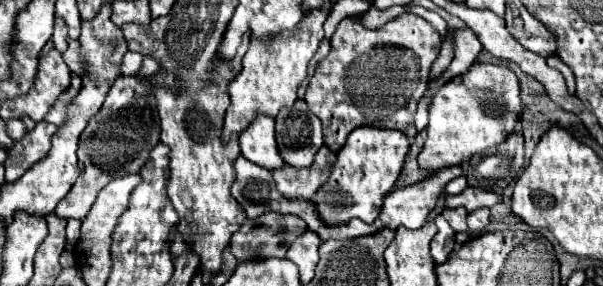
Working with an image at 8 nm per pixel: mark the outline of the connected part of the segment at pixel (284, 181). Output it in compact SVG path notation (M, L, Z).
M322 146L316 154L316 160L308 168L284 166L284 170L272 172L276 186L288 198L312 198L330 178L332 164L336 162L336 152Z

